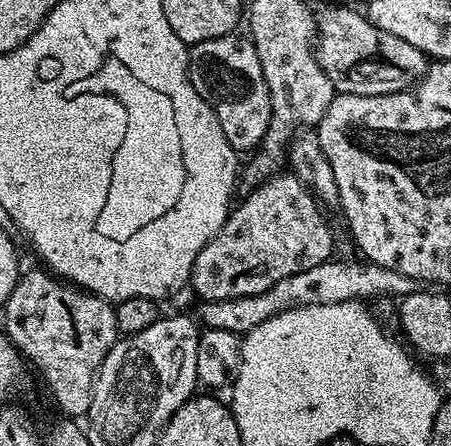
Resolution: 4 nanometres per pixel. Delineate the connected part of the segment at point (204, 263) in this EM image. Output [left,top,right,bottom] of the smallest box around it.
[188,174,335,301]

